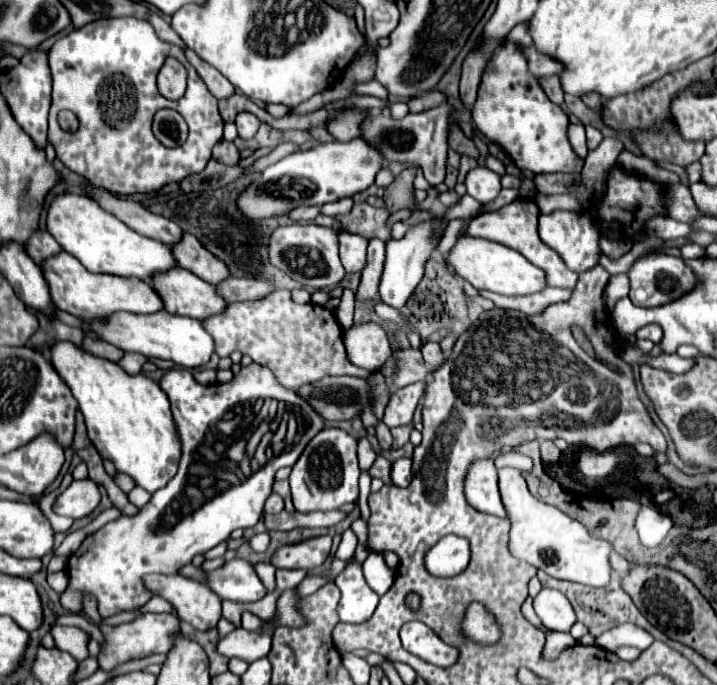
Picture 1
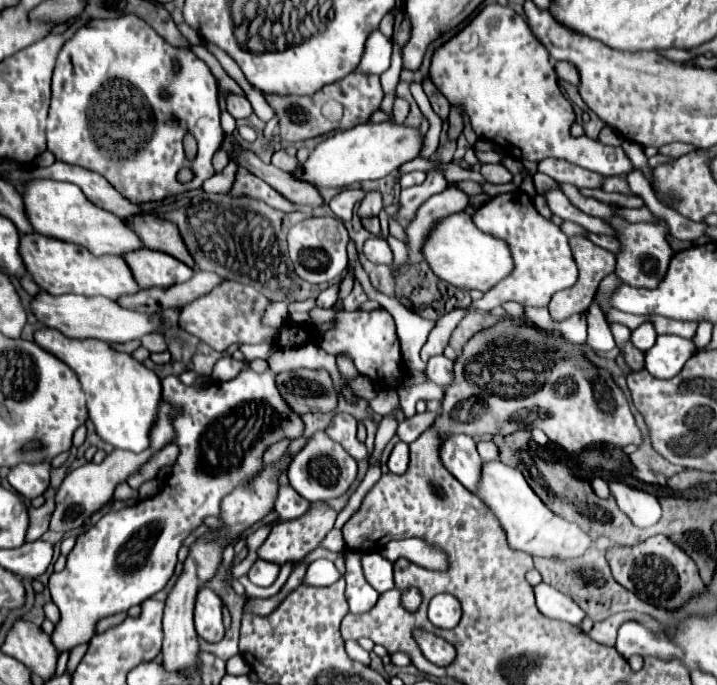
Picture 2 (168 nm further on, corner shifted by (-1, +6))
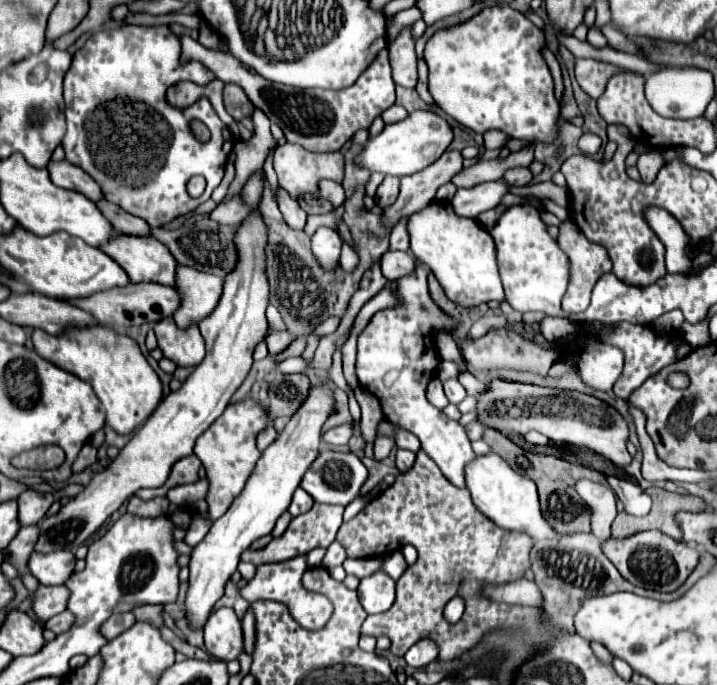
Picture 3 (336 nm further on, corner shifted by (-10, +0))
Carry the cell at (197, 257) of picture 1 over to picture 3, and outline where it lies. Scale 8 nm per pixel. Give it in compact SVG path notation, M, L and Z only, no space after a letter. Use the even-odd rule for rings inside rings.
M100 199L100 201L96 203L96 207L102 211L102 215L110 221L110 225L112 225L116 231L120 231L120 233L124 233L124 235L138 235L138 237L150 235L148 223L144 223L144 219L134 217L134 215L122 211L118 205L114 205L114 203L106 201L106 199Z

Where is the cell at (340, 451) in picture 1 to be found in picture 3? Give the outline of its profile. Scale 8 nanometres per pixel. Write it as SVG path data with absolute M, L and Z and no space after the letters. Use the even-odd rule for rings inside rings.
M322 451L316 461L310 465L310 469L306 471L300 487L312 495L314 501L318 503L332 503L332 505L348 505L350 501L354 501L360 495L360 487L364 485L368 477L366 467L362 465L362 461L350 451L350 453L342 453L342 451Z

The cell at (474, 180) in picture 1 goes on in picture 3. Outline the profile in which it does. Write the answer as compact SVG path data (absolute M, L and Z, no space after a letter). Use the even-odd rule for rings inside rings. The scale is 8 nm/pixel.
M514 167L514 169L508 169L504 173L504 179L510 185L514 185L514 187L524 187L524 185L530 185L532 183L534 175L532 175L532 171L528 167Z

